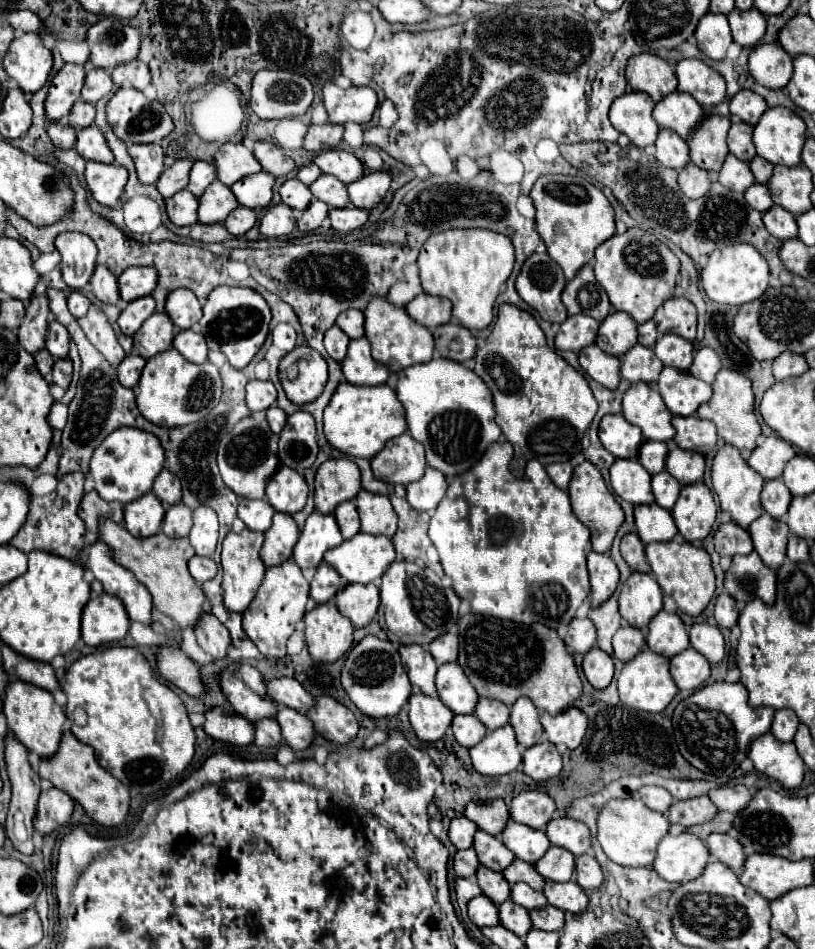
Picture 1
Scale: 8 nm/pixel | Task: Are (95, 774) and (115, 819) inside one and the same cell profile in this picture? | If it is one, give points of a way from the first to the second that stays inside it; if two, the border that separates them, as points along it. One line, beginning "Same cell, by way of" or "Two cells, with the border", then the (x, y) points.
Same cell, by way of (108, 786)

